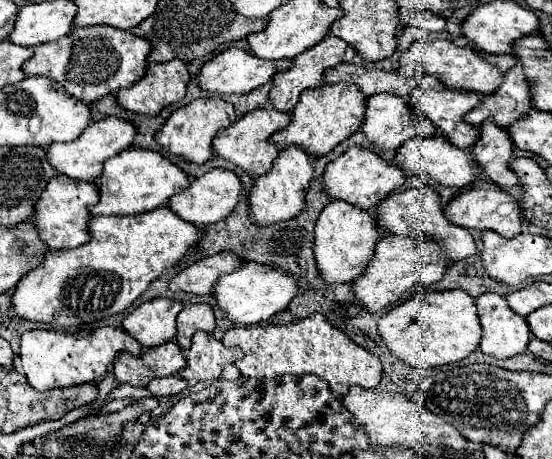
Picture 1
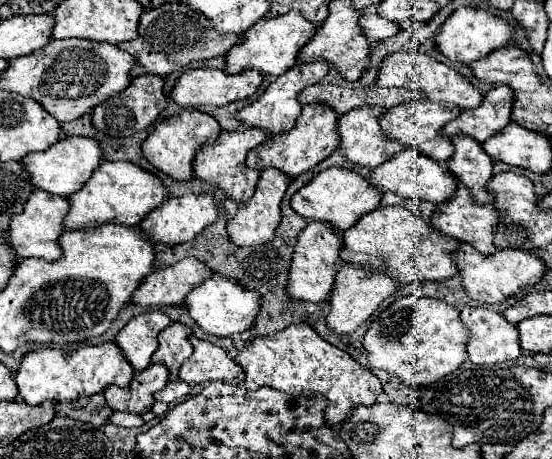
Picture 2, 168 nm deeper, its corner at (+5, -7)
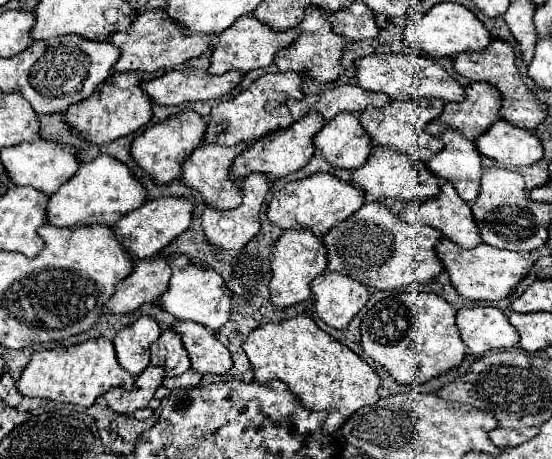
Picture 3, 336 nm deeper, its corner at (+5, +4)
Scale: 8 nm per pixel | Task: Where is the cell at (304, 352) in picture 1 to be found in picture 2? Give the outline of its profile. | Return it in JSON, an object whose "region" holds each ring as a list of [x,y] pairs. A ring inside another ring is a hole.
{"region":[[[293,324],[273,336],[257,336],[253,338],[241,352],[237,352],[235,362],[245,370],[247,378],[245,378],[245,386],[249,390],[257,390],[263,386],[293,394],[293,396],[315,396],[315,394],[323,394],[329,400],[329,408],[325,410],[325,420],[327,424],[331,424],[333,428],[343,424],[347,418],[351,418],[353,408],[357,406],[371,406],[377,402],[377,396],[383,392],[381,390],[381,382],[379,378],[369,372],[367,368],[363,368],[357,360],[353,360],[347,352],[335,348],[333,344],[325,342],[311,326],[307,324]]]}

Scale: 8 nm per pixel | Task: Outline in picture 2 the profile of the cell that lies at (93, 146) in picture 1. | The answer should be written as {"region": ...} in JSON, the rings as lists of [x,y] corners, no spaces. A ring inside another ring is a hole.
{"region":[[[67,136],[67,138],[61,138],[59,142],[55,142],[45,152],[33,152],[33,154],[23,156],[21,164],[23,164],[23,168],[27,168],[27,172],[31,176],[31,184],[35,188],[67,198],[73,192],[77,192],[79,188],[83,188],[83,184],[91,178],[93,170],[99,166],[101,158],[103,158],[103,150],[97,144],[97,140],[83,138],[83,136],[71,136],[71,138]]]}

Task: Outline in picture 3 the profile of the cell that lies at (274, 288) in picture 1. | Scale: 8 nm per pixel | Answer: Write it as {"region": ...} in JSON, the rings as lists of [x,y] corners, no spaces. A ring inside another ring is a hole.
{"region":[[[187,265],[185,269],[175,269],[167,293],[161,297],[161,305],[179,319],[189,319],[217,331],[229,321],[233,309],[233,295],[223,283],[223,277],[213,269],[203,269],[197,265]]]}

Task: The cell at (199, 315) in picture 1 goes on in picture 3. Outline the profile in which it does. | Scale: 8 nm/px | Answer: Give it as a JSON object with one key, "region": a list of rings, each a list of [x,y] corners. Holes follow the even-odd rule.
{"region":[[[171,327],[151,345],[151,363],[165,369],[165,377],[177,377],[191,367],[189,355],[183,347],[183,339]]]}

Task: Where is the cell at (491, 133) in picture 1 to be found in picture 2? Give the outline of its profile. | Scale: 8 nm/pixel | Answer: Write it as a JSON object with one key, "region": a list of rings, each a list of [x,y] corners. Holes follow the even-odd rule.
{"region":[[[457,134],[451,138],[451,142],[455,146],[455,154],[445,162],[447,170],[455,174],[463,186],[469,188],[477,204],[493,204],[491,194],[487,194],[485,190],[487,182],[493,176],[493,160],[471,136]]]}

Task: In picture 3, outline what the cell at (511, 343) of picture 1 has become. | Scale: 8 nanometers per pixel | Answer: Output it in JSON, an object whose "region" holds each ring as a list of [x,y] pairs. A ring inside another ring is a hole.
{"region":[[[463,307],[457,311],[457,327],[461,333],[461,339],[467,347],[467,353],[481,355],[491,349],[513,349],[519,343],[519,331],[509,323],[507,315],[501,309],[495,307]]]}

